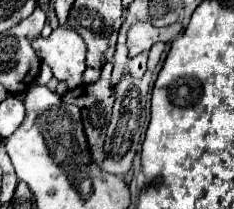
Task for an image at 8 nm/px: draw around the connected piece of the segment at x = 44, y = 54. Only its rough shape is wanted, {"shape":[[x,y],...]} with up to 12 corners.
{"shape":[[56,27],[32,47],[56,79],[82,85],[86,43]]}

